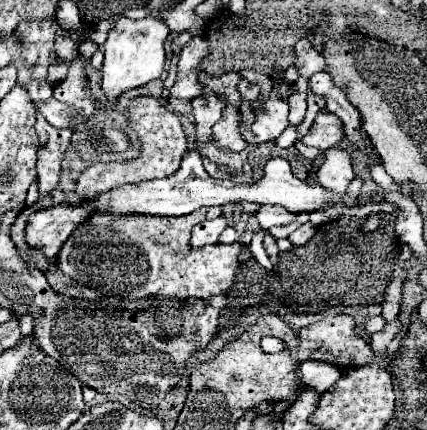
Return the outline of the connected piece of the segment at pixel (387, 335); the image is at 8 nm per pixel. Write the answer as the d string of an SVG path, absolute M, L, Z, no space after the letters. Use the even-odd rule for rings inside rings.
M396 316L396 318L394 318L392 322L388 322L380 332L376 332L376 334L372 336L372 340L370 340L372 350L376 350L378 354L384 354L384 352L386 352L386 346L396 338L396 334L400 332L400 328L402 328L402 318Z

